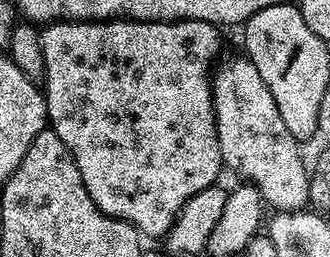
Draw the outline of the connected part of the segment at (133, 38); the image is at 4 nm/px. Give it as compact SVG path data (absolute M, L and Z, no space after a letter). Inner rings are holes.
M60 19L52 21L39 32L41 49L45 53L45 69L42 82L45 86L47 101L47 121L50 130L65 141L69 153L73 153L73 161L77 161L77 169L81 169L81 181L85 181L85 189L89 189L89 197L109 217L125 221L139 230L140 236L166 236L175 224L175 218L181 209L201 189L216 186L219 171L224 170L221 149L217 141L217 125L215 124L215 98L211 92L211 76L217 60L219 50L223 47L223 39L219 36L220 28L209 21L196 19L178 19L172 23L150 23L144 19L104 19L102 21L88 21L85 19Z

